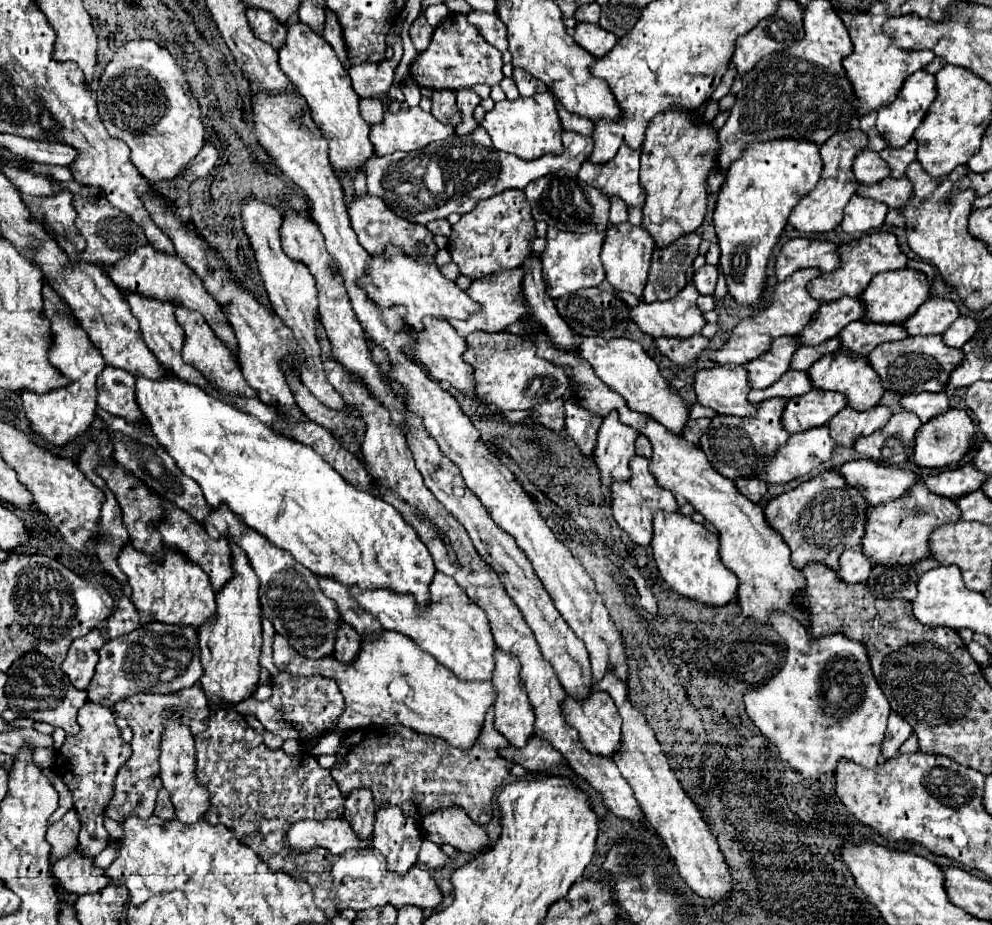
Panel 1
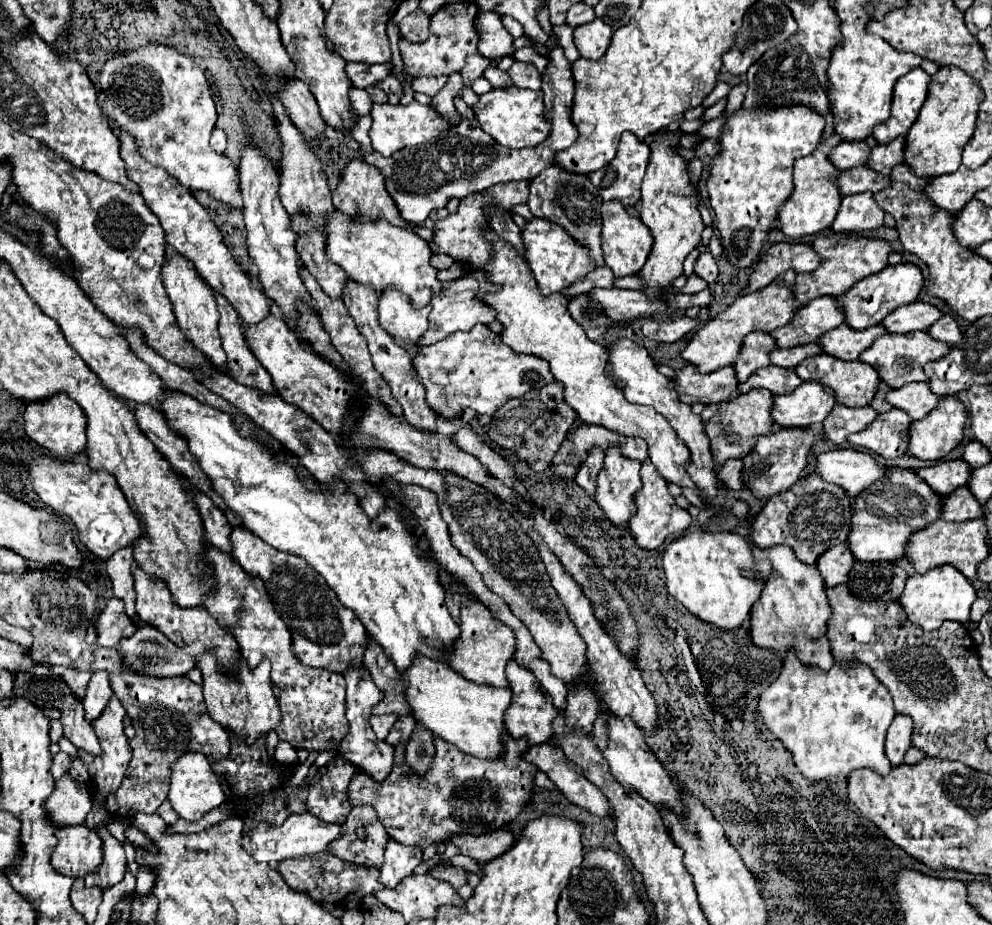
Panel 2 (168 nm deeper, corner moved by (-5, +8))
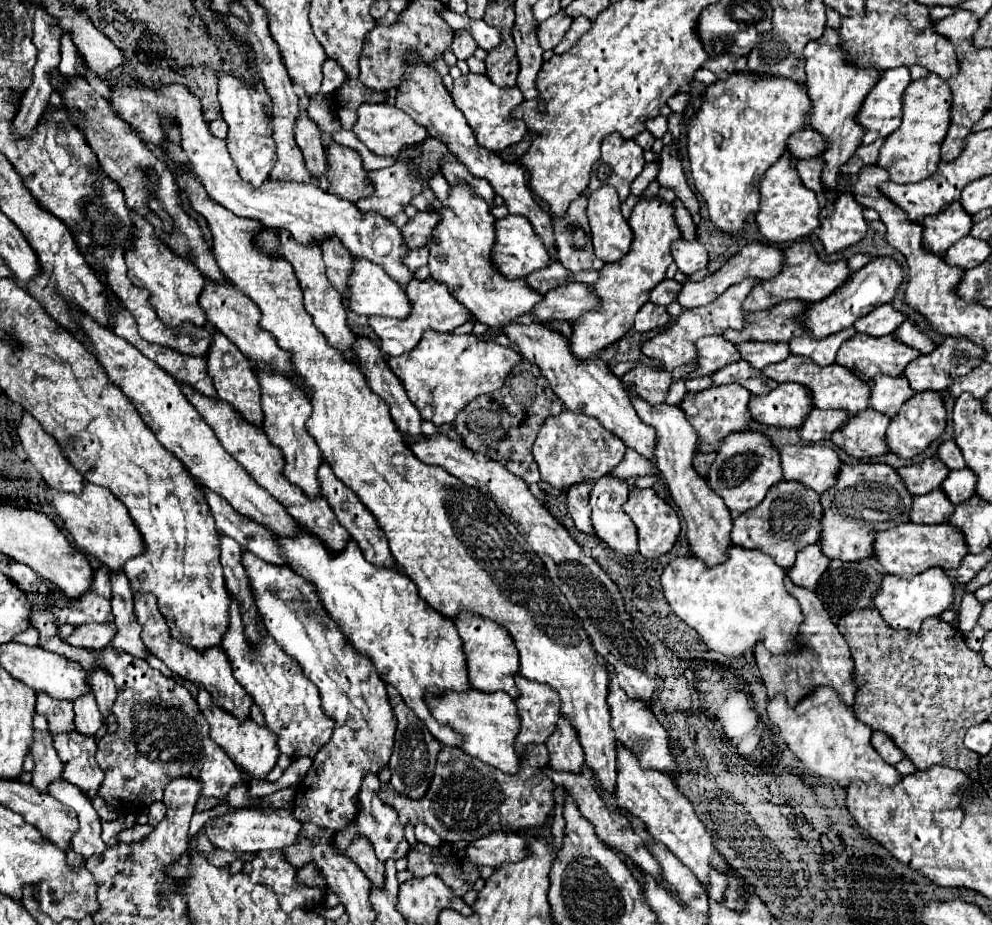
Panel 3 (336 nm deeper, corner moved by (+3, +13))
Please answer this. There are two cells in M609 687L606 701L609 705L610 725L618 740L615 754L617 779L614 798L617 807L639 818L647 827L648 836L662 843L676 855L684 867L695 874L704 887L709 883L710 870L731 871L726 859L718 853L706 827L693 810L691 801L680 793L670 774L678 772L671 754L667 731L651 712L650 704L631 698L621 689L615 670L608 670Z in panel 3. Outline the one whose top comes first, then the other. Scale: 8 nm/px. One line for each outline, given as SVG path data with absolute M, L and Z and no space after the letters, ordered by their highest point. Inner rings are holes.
M609 669L608 677L609 687L606 701L609 705L610 725L618 742L636 755L643 770L657 770L662 771L663 774L677 773L678 768L676 768L674 756L671 754L667 731L651 712L650 704L641 699L629 697L627 692L621 689L615 670Z
M620 742L616 743L615 754L617 779L614 798L617 807L629 812L634 818L639 818L644 827L647 827L648 836L672 851L679 862L683 862L684 867L688 867L704 887L709 883L710 870L731 871L726 859L714 847L706 827L693 810L691 801L680 793L670 774L663 774L657 770L643 770L636 755Z

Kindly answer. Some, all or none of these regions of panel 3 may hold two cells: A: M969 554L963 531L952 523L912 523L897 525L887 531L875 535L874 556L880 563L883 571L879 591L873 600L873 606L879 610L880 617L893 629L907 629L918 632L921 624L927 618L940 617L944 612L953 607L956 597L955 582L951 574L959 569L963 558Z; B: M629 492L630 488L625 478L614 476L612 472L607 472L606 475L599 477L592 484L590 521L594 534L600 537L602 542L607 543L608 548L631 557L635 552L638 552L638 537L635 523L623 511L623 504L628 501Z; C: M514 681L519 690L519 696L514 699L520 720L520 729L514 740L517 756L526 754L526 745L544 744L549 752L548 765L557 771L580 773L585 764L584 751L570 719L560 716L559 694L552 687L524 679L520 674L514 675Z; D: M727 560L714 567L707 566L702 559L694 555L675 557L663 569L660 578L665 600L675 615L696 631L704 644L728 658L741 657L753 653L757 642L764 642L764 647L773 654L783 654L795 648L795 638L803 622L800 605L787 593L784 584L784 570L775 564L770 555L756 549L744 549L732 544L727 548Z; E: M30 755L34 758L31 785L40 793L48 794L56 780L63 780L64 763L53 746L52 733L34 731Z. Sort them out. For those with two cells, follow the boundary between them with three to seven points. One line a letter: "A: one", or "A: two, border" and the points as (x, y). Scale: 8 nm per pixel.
A: two, border (883, 573), (896, 574), (899, 577), (909, 579), (931, 566), (938, 566), (951, 573)
B: one
C: two, border (560, 716), (552, 730), (544, 743)
D: one
E: one

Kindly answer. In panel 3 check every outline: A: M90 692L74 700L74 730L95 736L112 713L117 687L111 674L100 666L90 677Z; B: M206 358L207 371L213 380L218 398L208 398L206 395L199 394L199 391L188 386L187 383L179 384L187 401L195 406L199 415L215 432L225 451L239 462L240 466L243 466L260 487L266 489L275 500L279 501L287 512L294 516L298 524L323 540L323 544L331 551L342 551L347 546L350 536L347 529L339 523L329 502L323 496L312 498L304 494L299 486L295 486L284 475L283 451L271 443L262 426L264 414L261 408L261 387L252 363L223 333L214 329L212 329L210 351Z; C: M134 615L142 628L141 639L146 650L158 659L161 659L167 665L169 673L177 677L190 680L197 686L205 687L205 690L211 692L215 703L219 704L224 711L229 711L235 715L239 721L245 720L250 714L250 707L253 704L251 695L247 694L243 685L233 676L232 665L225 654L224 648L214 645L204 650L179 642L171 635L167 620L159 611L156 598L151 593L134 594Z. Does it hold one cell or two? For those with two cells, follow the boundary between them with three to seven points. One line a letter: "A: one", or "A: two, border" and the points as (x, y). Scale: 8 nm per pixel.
A: two, border (91, 688), (98, 711), (104, 719)
B: two, border (218, 398), (228, 402), (248, 422), (261, 426)
C: one

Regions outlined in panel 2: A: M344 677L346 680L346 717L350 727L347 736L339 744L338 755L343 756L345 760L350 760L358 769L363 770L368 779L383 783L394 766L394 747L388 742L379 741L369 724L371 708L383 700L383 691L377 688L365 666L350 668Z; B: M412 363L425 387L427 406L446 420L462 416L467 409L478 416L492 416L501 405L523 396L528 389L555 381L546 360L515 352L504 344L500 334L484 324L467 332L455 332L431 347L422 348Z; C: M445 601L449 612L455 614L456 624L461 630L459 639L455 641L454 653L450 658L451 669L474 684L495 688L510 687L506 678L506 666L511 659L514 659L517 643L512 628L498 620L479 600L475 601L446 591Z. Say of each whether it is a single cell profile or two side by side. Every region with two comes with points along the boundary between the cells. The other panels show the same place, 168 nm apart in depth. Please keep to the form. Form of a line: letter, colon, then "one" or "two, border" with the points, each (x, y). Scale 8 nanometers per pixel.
A: one
B: one
C: one

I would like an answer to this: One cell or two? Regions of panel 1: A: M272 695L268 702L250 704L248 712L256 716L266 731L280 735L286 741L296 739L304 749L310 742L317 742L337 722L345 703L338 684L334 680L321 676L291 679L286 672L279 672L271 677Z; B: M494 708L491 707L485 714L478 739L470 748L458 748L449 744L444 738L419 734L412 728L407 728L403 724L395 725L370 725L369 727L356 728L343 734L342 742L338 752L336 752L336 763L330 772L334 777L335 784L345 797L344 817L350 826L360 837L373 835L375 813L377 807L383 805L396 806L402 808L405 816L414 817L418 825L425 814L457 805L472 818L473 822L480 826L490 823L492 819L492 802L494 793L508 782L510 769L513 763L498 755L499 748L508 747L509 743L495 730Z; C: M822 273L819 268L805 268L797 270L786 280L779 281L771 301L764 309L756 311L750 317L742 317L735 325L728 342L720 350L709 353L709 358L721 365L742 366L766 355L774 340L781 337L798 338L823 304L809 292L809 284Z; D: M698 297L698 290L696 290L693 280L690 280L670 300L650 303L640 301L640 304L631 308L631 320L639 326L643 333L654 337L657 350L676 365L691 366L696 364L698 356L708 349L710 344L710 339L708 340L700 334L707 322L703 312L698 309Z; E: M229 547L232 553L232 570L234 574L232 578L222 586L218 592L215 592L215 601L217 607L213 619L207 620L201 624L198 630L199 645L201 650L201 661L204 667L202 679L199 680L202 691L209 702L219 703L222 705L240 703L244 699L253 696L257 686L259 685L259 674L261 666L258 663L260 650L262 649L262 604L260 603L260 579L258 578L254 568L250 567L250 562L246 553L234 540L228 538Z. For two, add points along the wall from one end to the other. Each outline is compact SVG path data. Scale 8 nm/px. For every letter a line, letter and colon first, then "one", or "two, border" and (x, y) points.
A: one
B: two, border (346, 797), (355, 787), (366, 787), (371, 792), (376, 807)
C: one
D: two, border (699, 334), (691, 335), (686, 339), (664, 336), (655, 339)
E: one

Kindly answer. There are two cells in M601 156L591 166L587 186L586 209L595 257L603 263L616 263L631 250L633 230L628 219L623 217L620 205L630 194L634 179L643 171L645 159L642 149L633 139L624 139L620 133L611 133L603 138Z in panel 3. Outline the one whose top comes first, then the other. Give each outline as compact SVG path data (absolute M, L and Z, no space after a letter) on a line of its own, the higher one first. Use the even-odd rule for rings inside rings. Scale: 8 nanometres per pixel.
M615 132L603 138L600 150L601 156L591 166L586 193L610 185L616 189L620 202L623 202L630 194L634 179L645 166L644 149L633 139L624 139Z
M610 185L587 193L586 209L595 257L616 263L631 250L633 230L623 217L618 193Z

